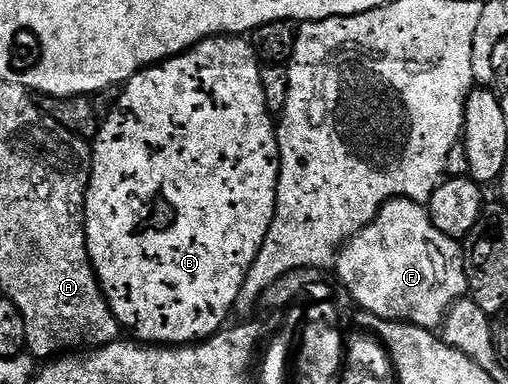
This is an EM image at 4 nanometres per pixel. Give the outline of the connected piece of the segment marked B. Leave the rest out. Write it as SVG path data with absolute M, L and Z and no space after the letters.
M220 35L218 37L208 37L200 45L194 45L185 53L179 53L175 57L168 57L166 61L159 62L158 65L150 65L147 69L140 69L139 72L125 82L122 86L119 102L112 107L111 114L102 118L99 134L96 135L93 148L91 150L91 178L87 188L87 202L85 203L84 221L87 223L87 250L91 256L91 265L95 268L95 276L99 279L99 285L103 288L103 294L107 296L109 307L113 315L119 321L124 330L127 329L136 342L149 345L162 345L164 347L182 347L192 343L207 340L208 337L215 336L228 324L227 316L232 316L235 300L241 291L241 287L247 278L247 272L252 263L257 259L261 251L261 243L265 243L265 235L273 223L275 214L275 196L277 195L277 183L279 182L279 139L277 136L277 125L273 120L273 115L267 109L265 103L265 91L261 91L261 61L257 56L255 48L251 46L250 40L239 35Z

